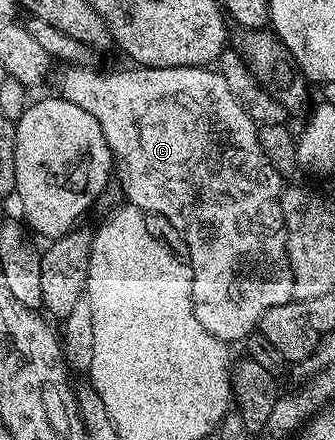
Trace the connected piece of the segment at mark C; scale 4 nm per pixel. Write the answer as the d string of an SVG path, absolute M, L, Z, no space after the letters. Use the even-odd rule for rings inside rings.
M197 65L164 69L130 68L123 69L120 73L94 73L95 69L91 67L68 68L67 82L61 89L62 96L66 97L69 103L77 103L81 111L89 111L89 115L93 115L93 119L101 123L101 131L105 135L105 143L111 148L114 164L118 172L119 169L123 172L123 193L127 196L124 198L143 210L144 214L156 213L157 216L164 217L183 236L183 241L187 244L186 260L191 271L191 302L197 315L197 323L201 323L201 327L205 327L205 331L212 333L218 341L242 342L258 330L259 321L271 307L281 307L295 296L291 264L287 258L287 228L279 202L281 174L271 166L269 159L265 159L265 151L261 151L257 123L243 110L233 91L229 91L229 83L225 83L225 79L214 68Z

